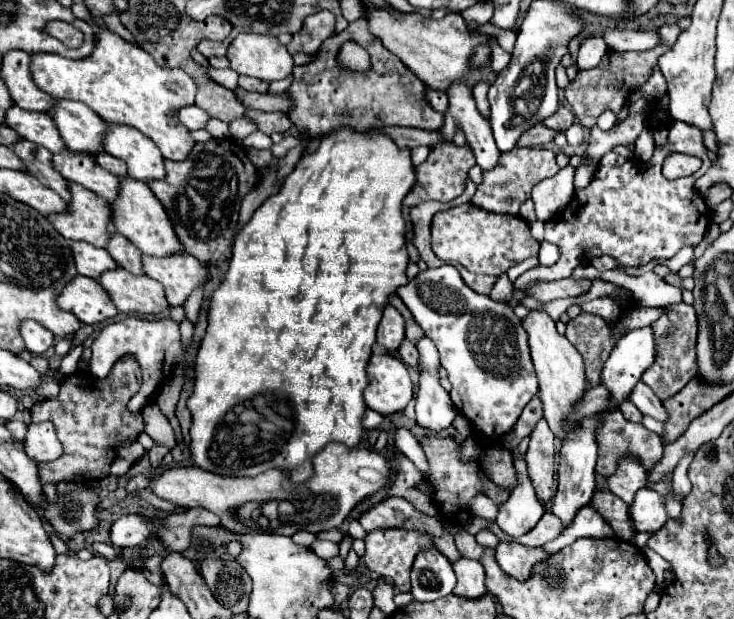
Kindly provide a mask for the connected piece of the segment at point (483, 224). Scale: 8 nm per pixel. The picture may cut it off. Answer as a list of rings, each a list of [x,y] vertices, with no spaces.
[[[462,204],[436,212],[432,220],[432,252],[444,262],[458,262],[472,274],[500,276],[510,266],[538,256],[540,244],[530,236],[530,226],[520,216],[486,212],[474,204]]]

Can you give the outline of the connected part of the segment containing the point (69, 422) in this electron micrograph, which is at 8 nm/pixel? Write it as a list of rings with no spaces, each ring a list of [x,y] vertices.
[[[122,356],[118,364],[114,364],[110,376],[106,380],[94,380],[90,372],[70,374],[62,382],[62,390],[56,398],[36,402],[30,410],[32,422],[52,422],[56,428],[56,436],[64,448],[62,456],[50,462],[40,462],[40,480],[44,484],[58,482],[90,482],[110,474],[110,460],[114,456],[114,446],[120,440],[134,440],[142,430],[144,422],[140,414],[132,414],[126,410],[128,400],[138,392],[142,376],[138,362],[134,356]]]

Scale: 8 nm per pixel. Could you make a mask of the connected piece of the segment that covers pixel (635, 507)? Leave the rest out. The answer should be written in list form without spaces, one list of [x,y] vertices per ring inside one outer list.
[[[652,488],[638,490],[632,504],[628,506],[628,512],[630,524],[636,532],[656,532],[668,520],[662,496]]]

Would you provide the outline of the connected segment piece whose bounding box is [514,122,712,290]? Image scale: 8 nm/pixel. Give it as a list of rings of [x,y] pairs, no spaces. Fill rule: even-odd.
[[[672,122],[670,128],[668,128],[668,142],[662,148],[656,148],[650,162],[642,162],[638,158],[632,158],[632,162],[626,162],[624,166],[616,166],[616,158],[618,156],[610,156],[610,152],[602,156],[590,184],[586,188],[576,190],[574,200],[568,204],[568,208],[564,212],[560,212],[560,216],[556,216],[556,218],[552,218],[544,224],[546,226],[544,240],[552,242],[560,248],[560,260],[550,268],[534,268],[534,270],[524,272],[514,282],[514,288],[526,290],[528,286],[532,286],[536,282],[568,278],[578,264],[588,264],[590,260],[594,260],[598,256],[612,256],[622,266],[640,268],[640,266],[646,266],[652,258],[672,258],[674,254],[678,254],[680,248],[698,246],[702,242],[702,238],[708,230],[712,214],[710,214],[710,208],[704,202],[698,202],[700,196],[694,190],[694,180],[700,178],[710,168],[712,162],[710,162],[710,158],[706,153],[700,129],[694,128],[686,122]],[[670,152],[684,152],[684,154],[699,157],[702,160],[700,170],[692,176],[686,176],[686,178],[666,180],[662,176],[662,162]]]

